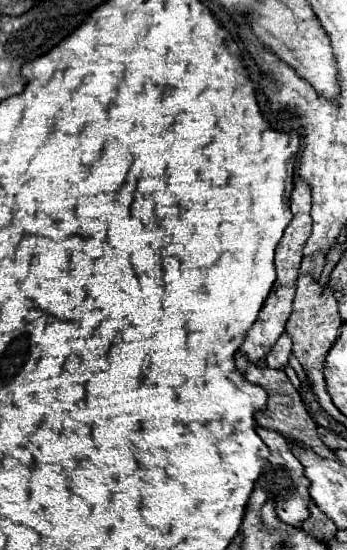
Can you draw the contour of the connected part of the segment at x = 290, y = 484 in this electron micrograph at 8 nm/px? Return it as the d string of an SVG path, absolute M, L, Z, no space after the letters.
M255 427L259 437L269 445L269 465L267 469L261 473L261 477L257 479L257 485L263 487L273 499L275 499L275 505L277 505L277 515L281 521L293 525L293 527L301 527L301 523L309 517L309 479L305 477L303 473L303 465L299 463L299 459L291 453L285 437L277 431L269 431L269 429L263 429L263 427Z

